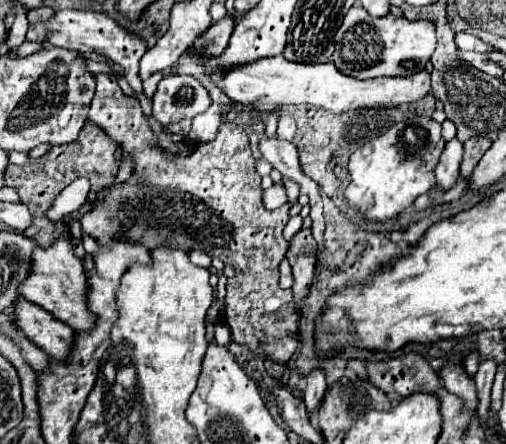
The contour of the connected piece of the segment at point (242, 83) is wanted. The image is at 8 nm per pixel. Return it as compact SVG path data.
M280 57L260 59L246 67L236 67L222 77L216 75L214 67L218 65L216 59L204 59L204 67L208 69L208 77L234 101L240 105L252 107L266 125L266 133L275 135L278 124L278 111L286 105L310 103L314 107L328 109L332 113L344 113L348 109L362 109L362 107L378 107L378 105L402 105L422 99L430 93L430 75L420 71L412 77L378 77L368 81L358 81L354 77L342 75L334 63L292 63Z

